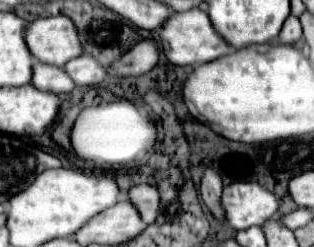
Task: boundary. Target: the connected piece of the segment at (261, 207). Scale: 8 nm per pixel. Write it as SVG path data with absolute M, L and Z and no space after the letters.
M234 182L224 188L222 204L226 222L236 230L262 226L278 212L278 198L256 182Z

